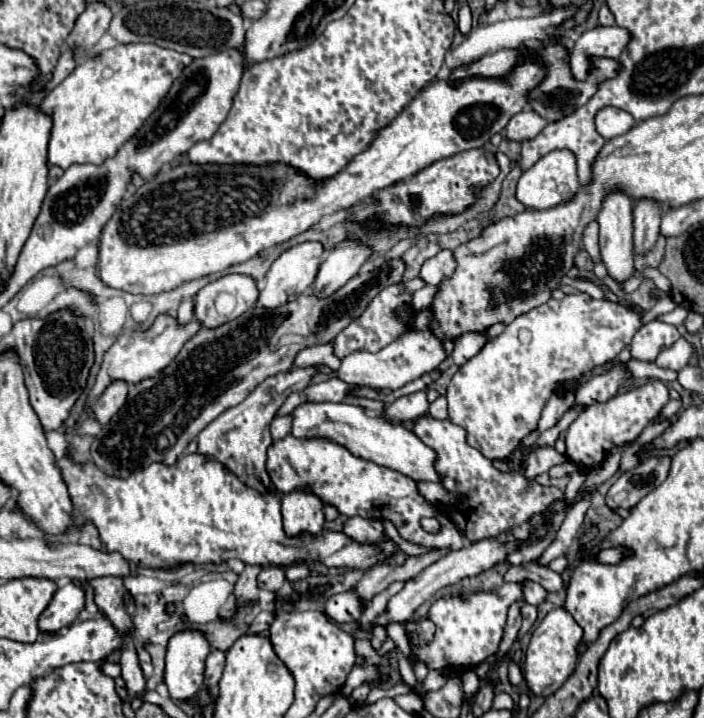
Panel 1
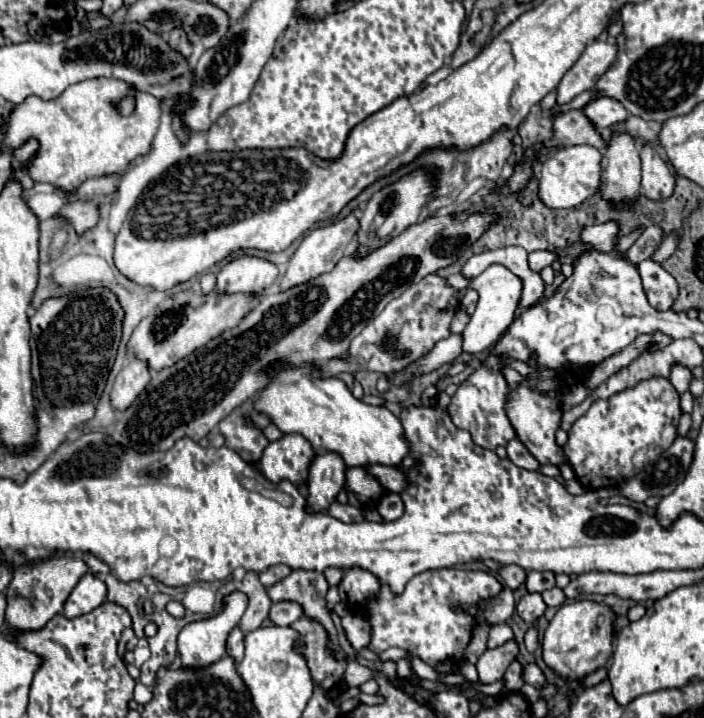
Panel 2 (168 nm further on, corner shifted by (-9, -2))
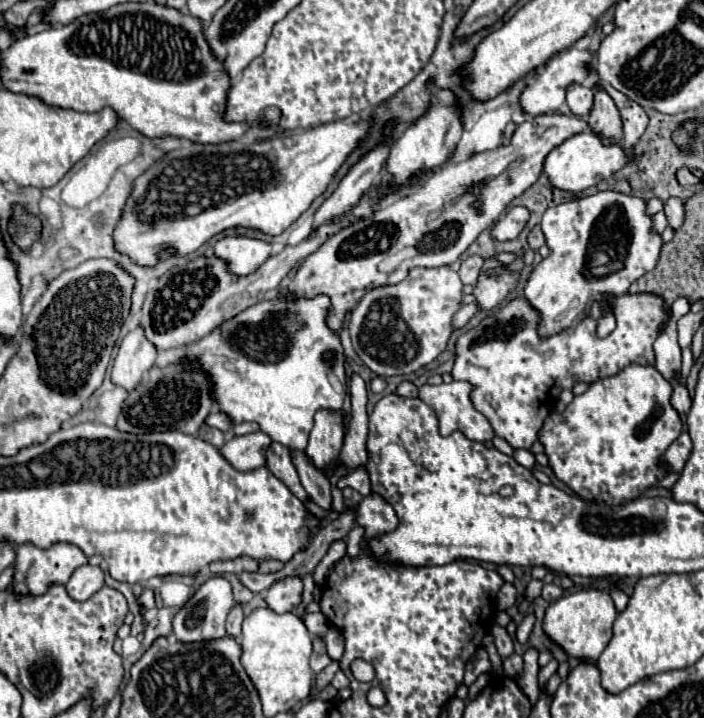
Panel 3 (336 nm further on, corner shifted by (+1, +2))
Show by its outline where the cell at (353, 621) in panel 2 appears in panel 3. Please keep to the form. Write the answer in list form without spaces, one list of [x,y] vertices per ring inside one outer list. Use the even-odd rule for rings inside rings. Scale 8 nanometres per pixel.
[[[328,628],[328,634],[324,636],[326,646],[328,646],[328,654],[332,660],[340,660],[344,654],[344,636],[340,636],[340,632],[336,632],[336,628]]]

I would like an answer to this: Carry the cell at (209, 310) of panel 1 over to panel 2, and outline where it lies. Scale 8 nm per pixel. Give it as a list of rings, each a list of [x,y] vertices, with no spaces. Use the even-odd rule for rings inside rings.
[[[240,256],[230,260],[220,272],[218,292],[264,292],[274,284],[278,266],[258,256]]]

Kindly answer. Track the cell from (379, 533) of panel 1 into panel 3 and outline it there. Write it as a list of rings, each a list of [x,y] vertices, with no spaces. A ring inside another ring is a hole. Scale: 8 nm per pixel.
[[[292,452],[292,460],[294,466],[298,470],[300,482],[304,486],[304,490],[308,492],[308,496],[324,510],[332,508],[332,494],[330,494],[330,480],[326,478],[326,474],[322,470],[316,470],[304,452]]]

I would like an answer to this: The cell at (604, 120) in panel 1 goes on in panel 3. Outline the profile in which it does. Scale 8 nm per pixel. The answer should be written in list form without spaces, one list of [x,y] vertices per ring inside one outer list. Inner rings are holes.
[[[580,84],[568,86],[566,104],[568,104],[568,108],[574,116],[586,118],[588,112],[592,112],[592,92],[594,92],[592,88],[586,88],[586,86],[580,86]]]

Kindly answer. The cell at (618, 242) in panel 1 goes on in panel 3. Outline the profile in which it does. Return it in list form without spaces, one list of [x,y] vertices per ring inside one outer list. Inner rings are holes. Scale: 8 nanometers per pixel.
[[[596,92],[594,108],[586,122],[592,128],[592,132],[600,136],[602,144],[620,144],[624,138],[620,112],[606,92]]]

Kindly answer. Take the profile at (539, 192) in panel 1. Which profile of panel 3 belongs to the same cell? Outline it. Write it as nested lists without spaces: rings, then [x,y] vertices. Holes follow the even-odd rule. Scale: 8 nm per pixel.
[[[580,132],[572,138],[564,140],[564,144],[560,144],[560,148],[554,148],[546,156],[544,174],[548,176],[548,180],[554,188],[560,188],[566,192],[582,192],[590,186],[596,186],[600,180],[610,178],[626,162],[628,162],[628,152],[624,152],[622,146],[602,146],[602,142],[596,134]]]

